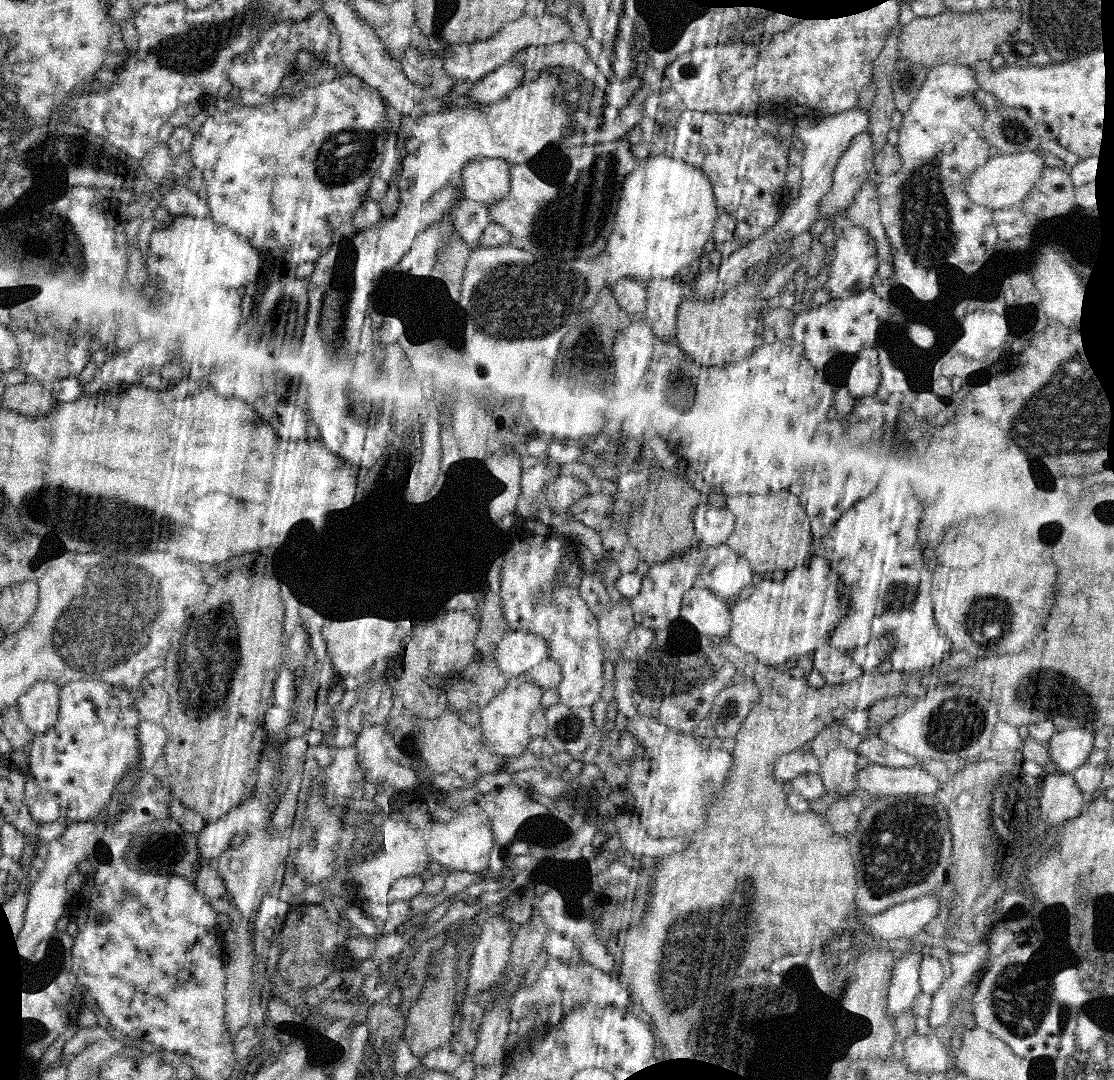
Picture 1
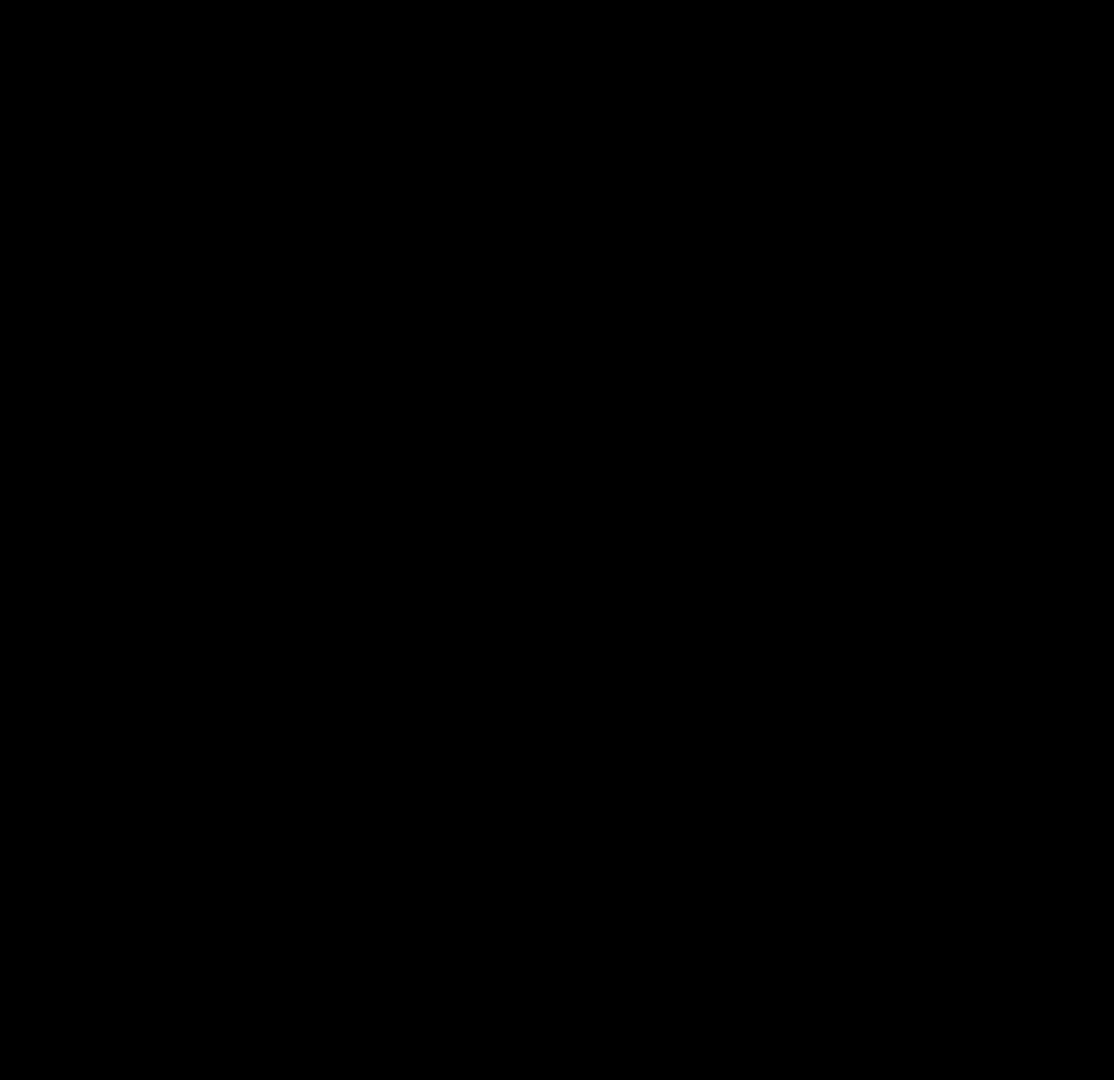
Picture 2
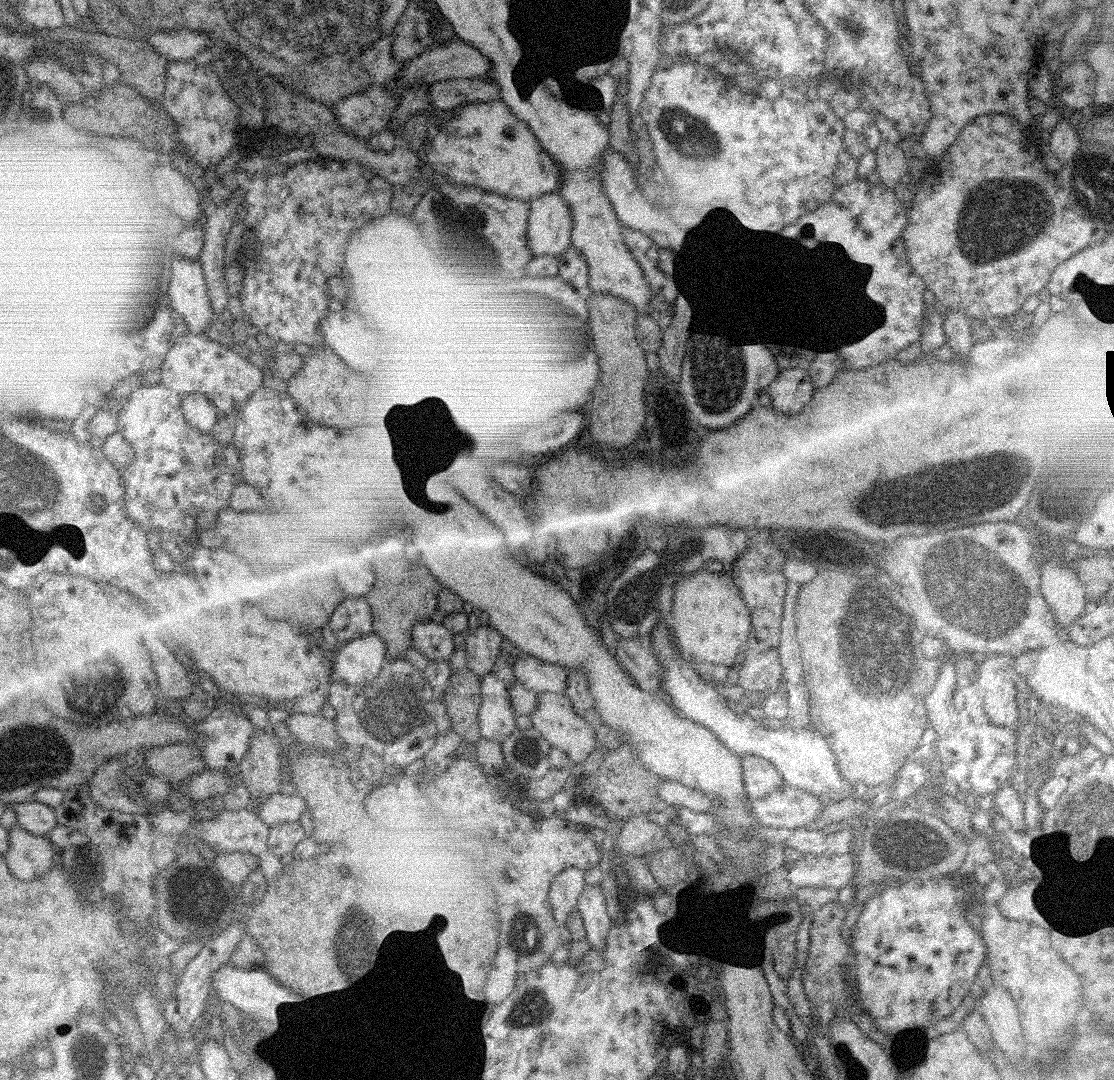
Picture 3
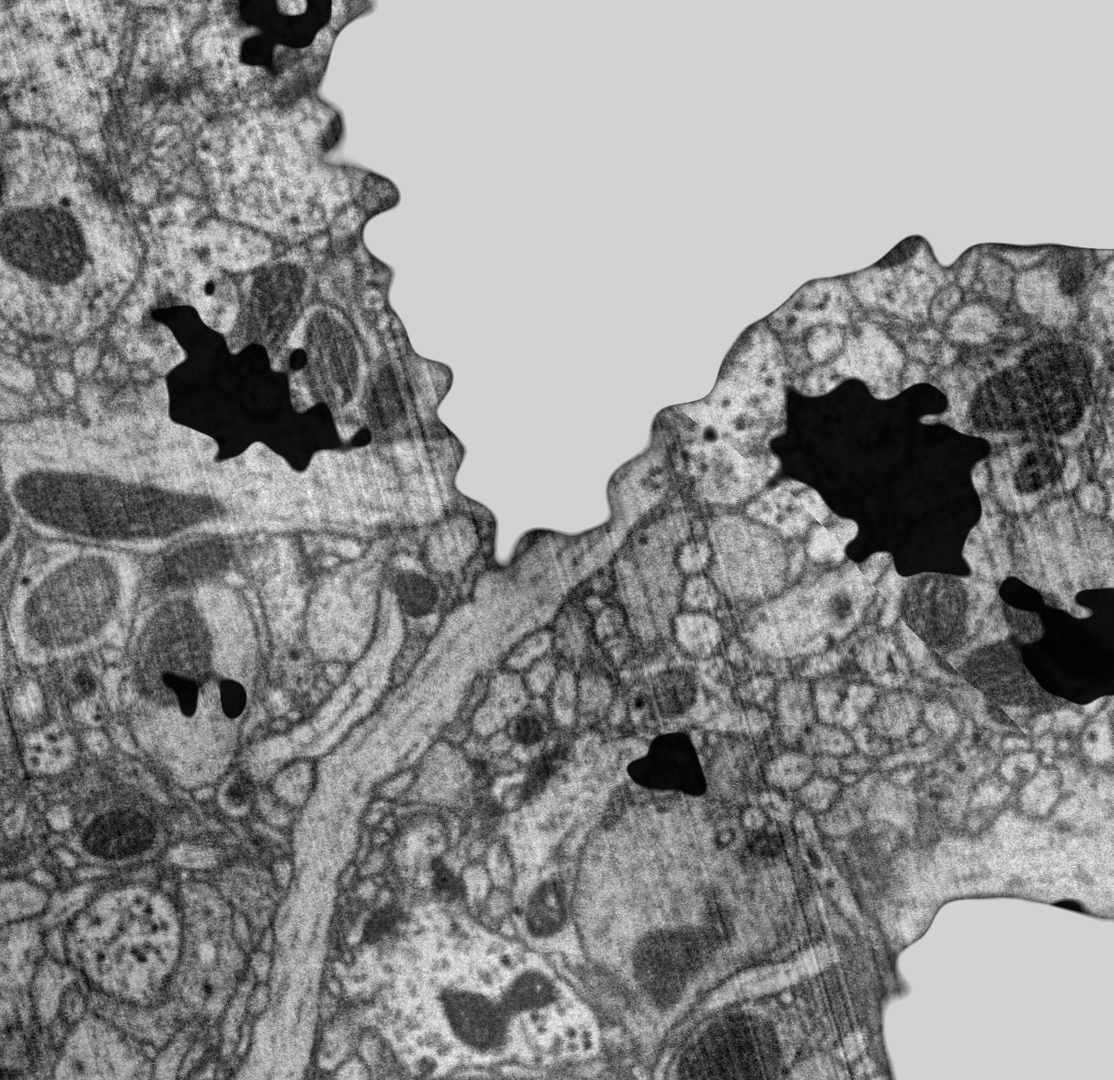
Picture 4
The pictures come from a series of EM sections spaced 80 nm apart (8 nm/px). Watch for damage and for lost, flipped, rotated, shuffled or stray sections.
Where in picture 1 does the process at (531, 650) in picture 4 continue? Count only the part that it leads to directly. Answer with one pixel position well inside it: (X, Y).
(519, 651)

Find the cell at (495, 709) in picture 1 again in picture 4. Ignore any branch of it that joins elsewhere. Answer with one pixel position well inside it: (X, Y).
(508, 695)

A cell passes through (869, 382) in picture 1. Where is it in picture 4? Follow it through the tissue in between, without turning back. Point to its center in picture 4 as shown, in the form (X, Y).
(824, 342)

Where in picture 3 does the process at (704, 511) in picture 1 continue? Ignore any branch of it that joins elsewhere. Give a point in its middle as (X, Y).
(353, 575)

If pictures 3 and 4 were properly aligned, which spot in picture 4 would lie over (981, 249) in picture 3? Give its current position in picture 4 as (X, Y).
(60, 269)

